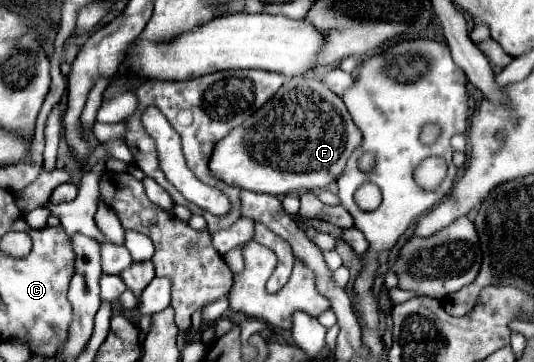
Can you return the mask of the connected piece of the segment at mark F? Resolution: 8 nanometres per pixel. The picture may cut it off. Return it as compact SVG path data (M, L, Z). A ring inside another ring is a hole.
M298 75L286 79L280 91L258 113L216 145L210 169L224 183L246 191L284 191L270 195L316 191L326 189L342 175L348 157L360 143L360 129L352 123L344 101L328 91L322 81Z

